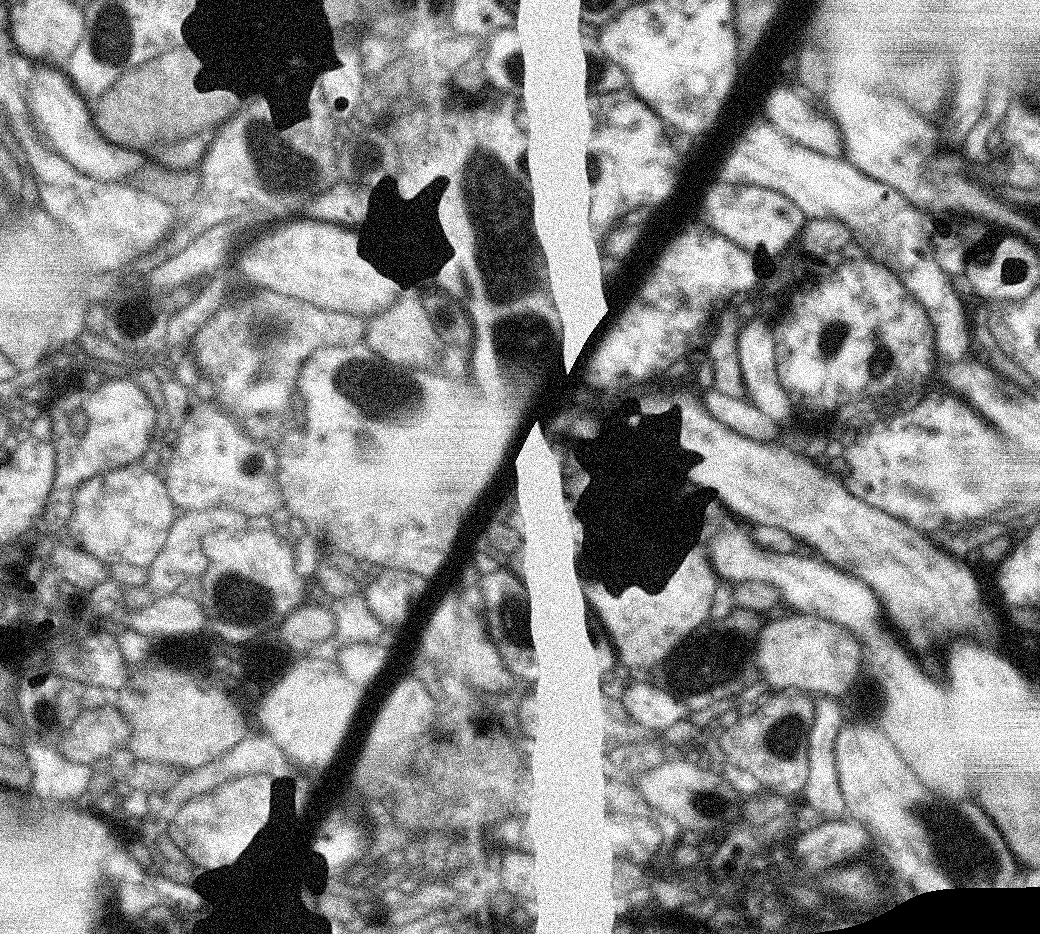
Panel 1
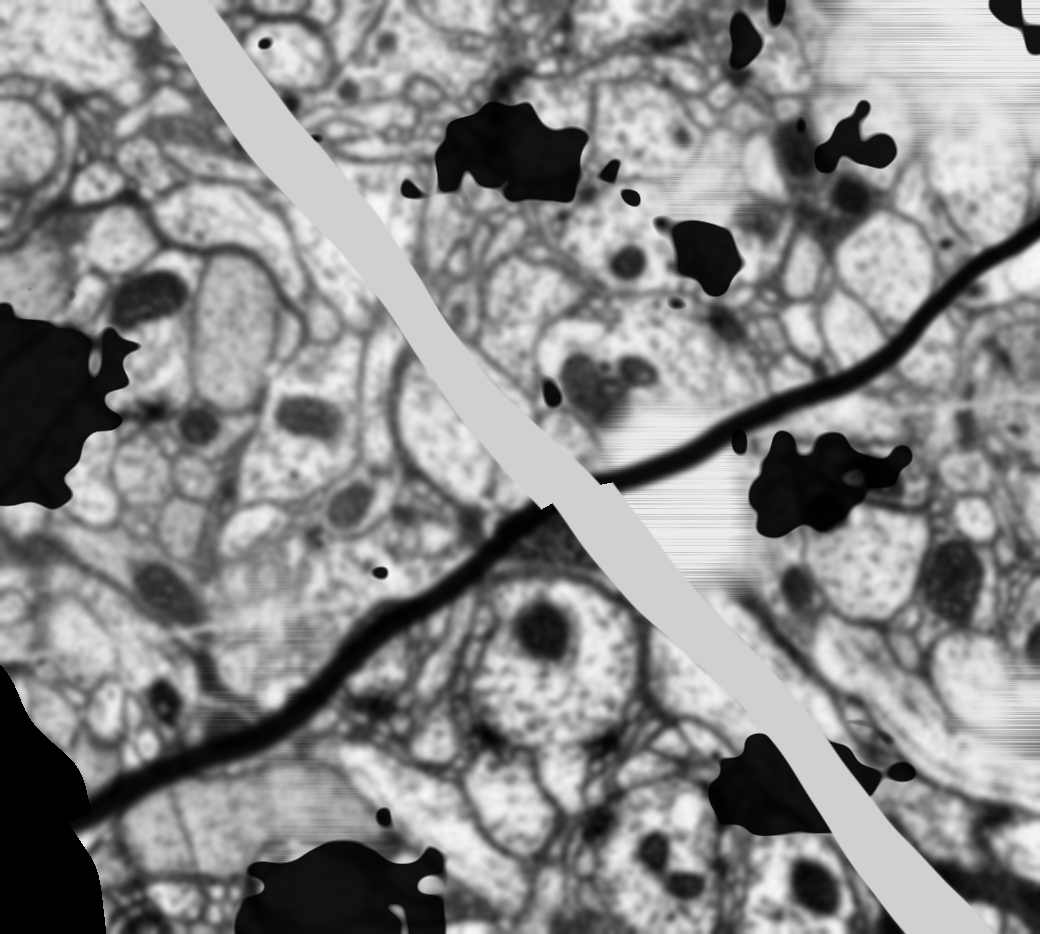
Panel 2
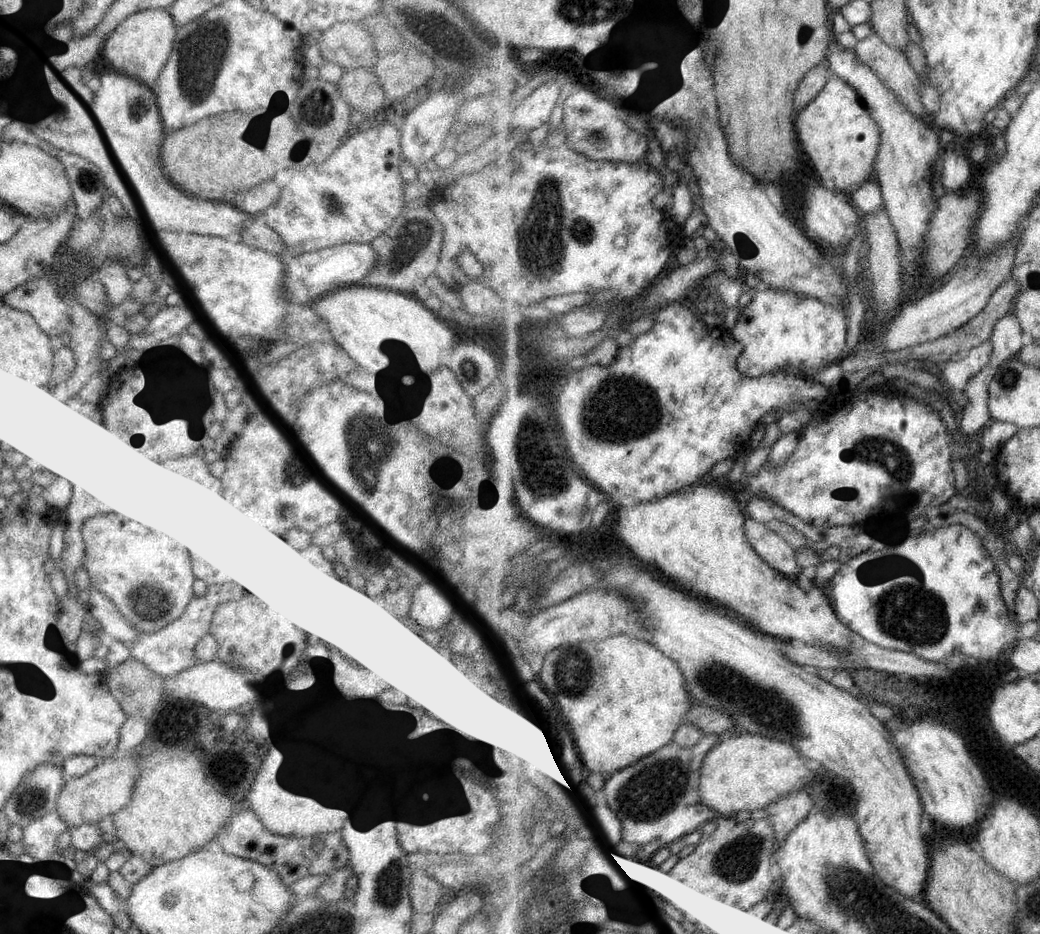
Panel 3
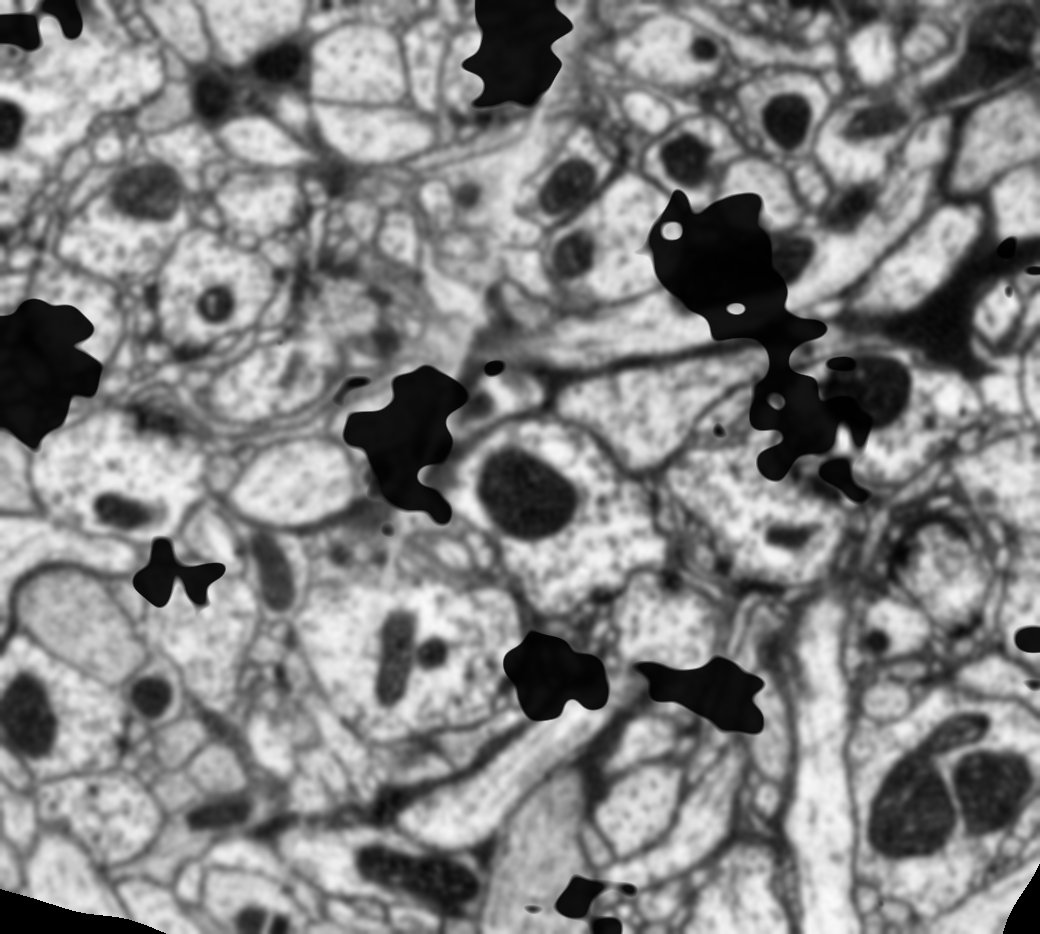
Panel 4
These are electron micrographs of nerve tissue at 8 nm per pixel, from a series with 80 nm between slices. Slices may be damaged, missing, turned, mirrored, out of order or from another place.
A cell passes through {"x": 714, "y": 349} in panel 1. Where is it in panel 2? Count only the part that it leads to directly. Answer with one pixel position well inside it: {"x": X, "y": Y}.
{"x": 669, "y": 743}

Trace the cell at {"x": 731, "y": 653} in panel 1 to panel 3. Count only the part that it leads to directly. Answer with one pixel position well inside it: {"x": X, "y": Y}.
{"x": 658, "y": 794}

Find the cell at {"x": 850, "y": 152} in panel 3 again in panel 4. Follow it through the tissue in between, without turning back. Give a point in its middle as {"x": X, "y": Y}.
{"x": 640, "y": 808}

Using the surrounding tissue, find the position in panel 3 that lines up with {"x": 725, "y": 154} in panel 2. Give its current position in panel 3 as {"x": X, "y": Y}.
{"x": 175, "y": 650}

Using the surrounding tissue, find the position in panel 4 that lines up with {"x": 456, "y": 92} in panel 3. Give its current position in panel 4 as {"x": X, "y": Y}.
{"x": 278, "y": 759}

